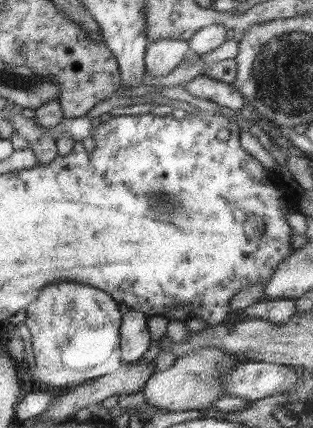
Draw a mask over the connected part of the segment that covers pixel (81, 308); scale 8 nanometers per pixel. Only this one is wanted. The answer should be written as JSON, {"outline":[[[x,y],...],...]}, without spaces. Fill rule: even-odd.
{"outline":[[[65,280],[45,286],[38,298],[27,305],[23,322],[31,338],[34,382],[42,382],[57,397],[83,382],[114,373],[122,364],[118,309],[108,294],[91,286]]]}

